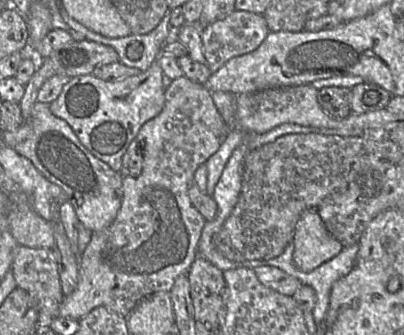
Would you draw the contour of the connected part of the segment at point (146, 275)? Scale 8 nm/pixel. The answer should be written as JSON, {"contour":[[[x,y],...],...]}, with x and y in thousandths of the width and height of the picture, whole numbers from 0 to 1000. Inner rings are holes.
{"contour":[[[458,227],[413,245],[408,266],[408,310],[401,331],[381,352],[359,364],[332,415],[332,424],[351,445],[351,510],[342,525],[304,531],[300,618],[282,660],[270,675],[255,687],[228,693],[218,731],[196,761],[196,821],[188,863],[176,881],[156,890],[139,946],[200,952],[240,916],[260,916],[267,928],[312,946],[349,896],[391,872],[418,872],[428,860],[438,830],[448,818],[463,815],[493,755],[493,722],[500,687],[512,663],[475,609],[465,570],[480,540],[483,510],[498,490],[510,487],[517,469],[542,445],[564,397],[564,385],[562,370],[530,310],[525,275],[502,251],[475,245]]]}

